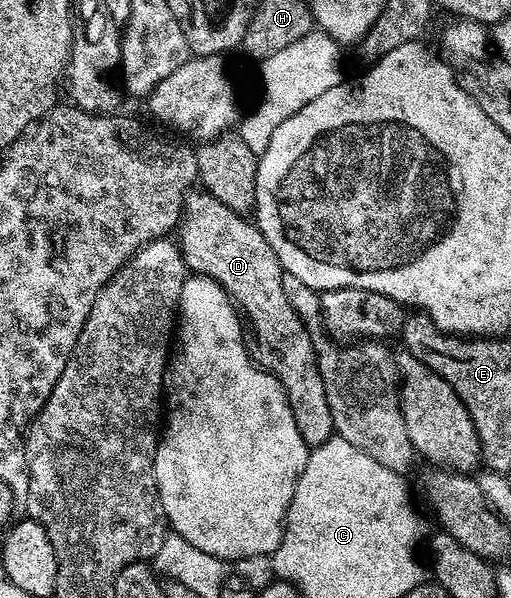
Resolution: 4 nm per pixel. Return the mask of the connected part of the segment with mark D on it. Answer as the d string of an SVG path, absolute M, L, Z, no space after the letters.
M190 190L183 199L183 218L179 223L181 256L186 268L192 274L205 275L216 281L239 308L248 326L249 323L253 326L253 339L251 335L253 361L262 371L268 371L281 382L281 388L287 397L287 405L291 405L291 417L295 417L295 429L299 429L299 437L303 437L304 443L312 449L325 444L335 435L331 405L327 405L327 389L321 376L323 367L321 363L317 364L317 351L313 348L313 339L309 336L308 329L305 328L306 320L291 307L286 294L283 293L280 281L283 268L275 249L271 249L267 237L263 237L256 222L249 220L248 223L245 219L248 218L244 214L227 209L223 201L211 197L208 191Z

